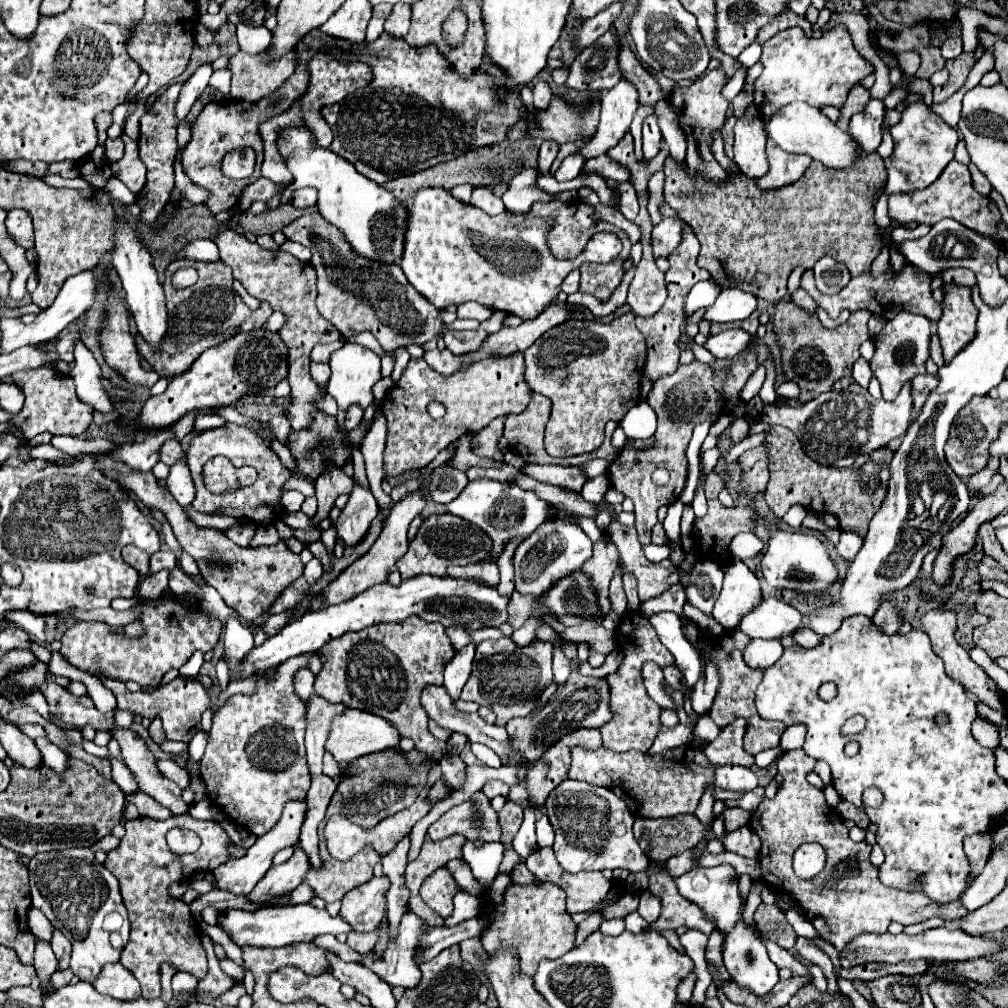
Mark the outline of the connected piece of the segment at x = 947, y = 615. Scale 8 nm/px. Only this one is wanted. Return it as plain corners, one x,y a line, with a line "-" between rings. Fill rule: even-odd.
945,608
945,610
931,610
931,612
927,612
923,618
921,618
921,624
923,624
923,632
931,638
931,646
933,646
933,652
945,662
945,672
947,672
947,676
951,678
951,680
955,680
955,682
959,682
967,692
971,692
975,698
977,698
977,702
983,702
983,704
987,704
989,708
993,708
993,710
1003,710
1005,708
1005,704
1003,704
1003,694
1001,694
1001,690
997,688
997,684
985,674
985,670
981,668
981,666
977,666
971,658
969,658
969,654
957,644
957,640
955,640
955,626
957,626
957,622
955,622
955,612
953,610
949,610
949,608

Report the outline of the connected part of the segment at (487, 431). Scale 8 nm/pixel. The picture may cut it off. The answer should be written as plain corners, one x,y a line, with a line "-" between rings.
499,416
495,418
487,428
479,430
475,436
473,436
473,442
471,442
471,450
477,454
477,456
489,456
489,458
495,458
495,460
501,460
501,452
497,448
497,440
503,436
503,422
505,422
505,416

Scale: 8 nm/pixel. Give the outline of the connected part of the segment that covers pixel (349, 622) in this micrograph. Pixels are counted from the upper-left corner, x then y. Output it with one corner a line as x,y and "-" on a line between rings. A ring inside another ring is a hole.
415,576
411,580
403,580
401,586
377,584
375,588
369,588
347,602
327,606
319,612
307,612
287,624
279,636
267,638
259,648
251,650
251,656
247,656
247,672
251,672
251,668
259,668
259,672
263,672
265,668
283,664
291,656
317,652
325,642
339,638
349,630
363,630
377,622
399,622
413,614
421,616
423,620
441,622
443,626
463,626
465,630
477,630
483,626
497,628
507,620
507,604
509,598
499,596
495,588
479,584
479,580
459,580
451,576

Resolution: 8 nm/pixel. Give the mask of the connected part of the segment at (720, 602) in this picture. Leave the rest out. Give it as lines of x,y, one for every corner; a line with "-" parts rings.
729,558
723,564
723,570
723,590
715,602
713,616
725,630
731,630
739,624
739,620
745,614
749,614
761,604
763,594
759,578
749,570
749,566
743,560

